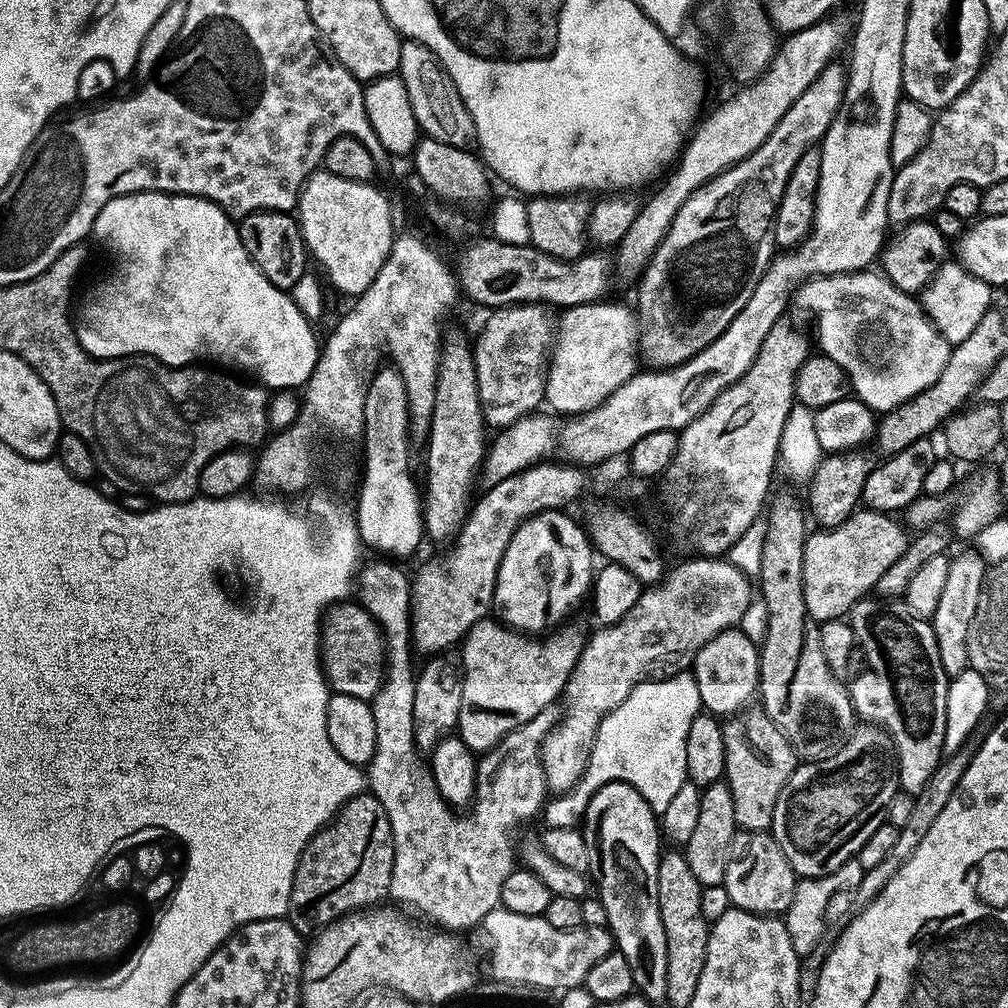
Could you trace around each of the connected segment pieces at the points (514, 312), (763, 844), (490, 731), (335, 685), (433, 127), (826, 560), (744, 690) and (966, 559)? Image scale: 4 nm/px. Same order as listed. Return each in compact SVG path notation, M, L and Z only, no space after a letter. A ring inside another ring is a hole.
M512 304L493 309L484 328L474 338L476 380L485 425L503 430L524 416L537 411L545 394L546 363L555 341L554 320L541 304Z
M737 831L730 842L723 882L731 907L759 916L779 917L787 912L794 898L797 879L786 854L782 854L782 846L778 846L771 834L767 831Z
M485 618L465 634L462 647L459 649L464 674L464 701L460 707L458 735L462 742L466 742L466 746L470 746L472 752L486 754L495 748L503 736L522 727L526 722L530 722L530 718L557 703L555 700L567 689L568 679L576 669L576 663L586 643L586 632L572 623L565 623L543 638L537 638L532 634L516 632L513 628L501 624L499 619Z
M359 602L333 604L325 611L320 626L320 662L324 670L324 679L328 681L328 687L332 692L350 694L350 698L362 698L370 702L384 685L386 667L384 634L376 619Z
M405 39L400 45L398 75L406 86L410 110L414 110L417 129L425 137L432 137L448 146L467 149L475 141L476 127L470 110L458 94L450 74L440 65L440 60L429 48L416 40Z
M864 506L852 512L839 528L829 532L816 530L820 532L813 531L807 537L802 558L802 586L805 610L813 621L847 617L875 589L878 578L898 562L902 550L906 550L908 545L909 533L901 521L900 524L889 513L875 512Z
M739 627L727 628L724 632L720 632L714 638L710 638L710 642L706 642L706 646L702 646L702 650L698 650L698 654L692 660L690 676L696 679L695 695L700 697L700 703L711 715L717 718L732 718L748 704L751 696L755 697L758 692L760 682L760 652L758 651L757 641L750 640L746 633L742 632Z
M976 550L960 552L948 561L946 586L942 590L942 599L938 601L938 610L934 610L930 623L938 646L938 658L942 658L942 666L949 678L962 674L970 666L968 635L970 626L974 622L974 610L978 610L978 598L982 594L985 571L985 557Z

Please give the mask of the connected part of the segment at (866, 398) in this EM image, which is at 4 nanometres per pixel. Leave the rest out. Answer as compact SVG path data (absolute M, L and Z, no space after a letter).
M861 270L859 272L843 272L837 276L814 276L810 280L804 281L794 293L794 304L800 312L805 312L808 316L816 316L816 336L820 339L819 351L823 355L829 356L834 362L838 362L838 366L842 366L842 370L848 376L848 383L851 391L854 393L855 399L860 400L873 413L883 414L891 412L898 407L904 400L912 400L922 390L926 390L936 381L938 374L942 374L942 370L948 361L948 353L950 345L946 337L939 332L935 325L929 320L926 313L921 308L921 303L915 295L904 293L898 290L898 286L894 286L894 282L890 282L883 271Z

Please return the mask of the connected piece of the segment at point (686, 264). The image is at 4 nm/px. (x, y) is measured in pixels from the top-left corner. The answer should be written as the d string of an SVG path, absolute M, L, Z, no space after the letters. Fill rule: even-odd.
M843 63L826 65L816 81L792 103L790 110L782 114L778 126L770 130L770 138L766 138L766 142L754 150L754 154L742 158L742 162L698 186L686 198L686 202L682 202L678 214L674 214L668 233L638 276L640 285L636 288L634 303L634 315L638 321L638 356L643 363L644 360L648 363L645 365L649 369L676 368L699 354L719 338L730 322L738 317L746 302L750 301L750 296L778 248L774 225L786 182L798 158L802 158L802 154L824 139L826 130L840 109L840 103L844 101L845 79L846 68Z

